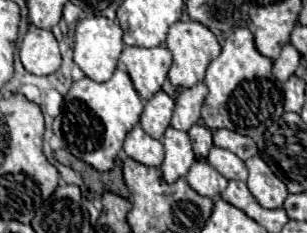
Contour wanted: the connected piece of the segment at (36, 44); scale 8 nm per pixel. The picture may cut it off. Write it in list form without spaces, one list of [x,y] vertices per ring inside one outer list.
[[[29,26],[19,48],[19,58],[25,70],[35,76],[53,74],[61,66],[61,54],[53,32]]]

